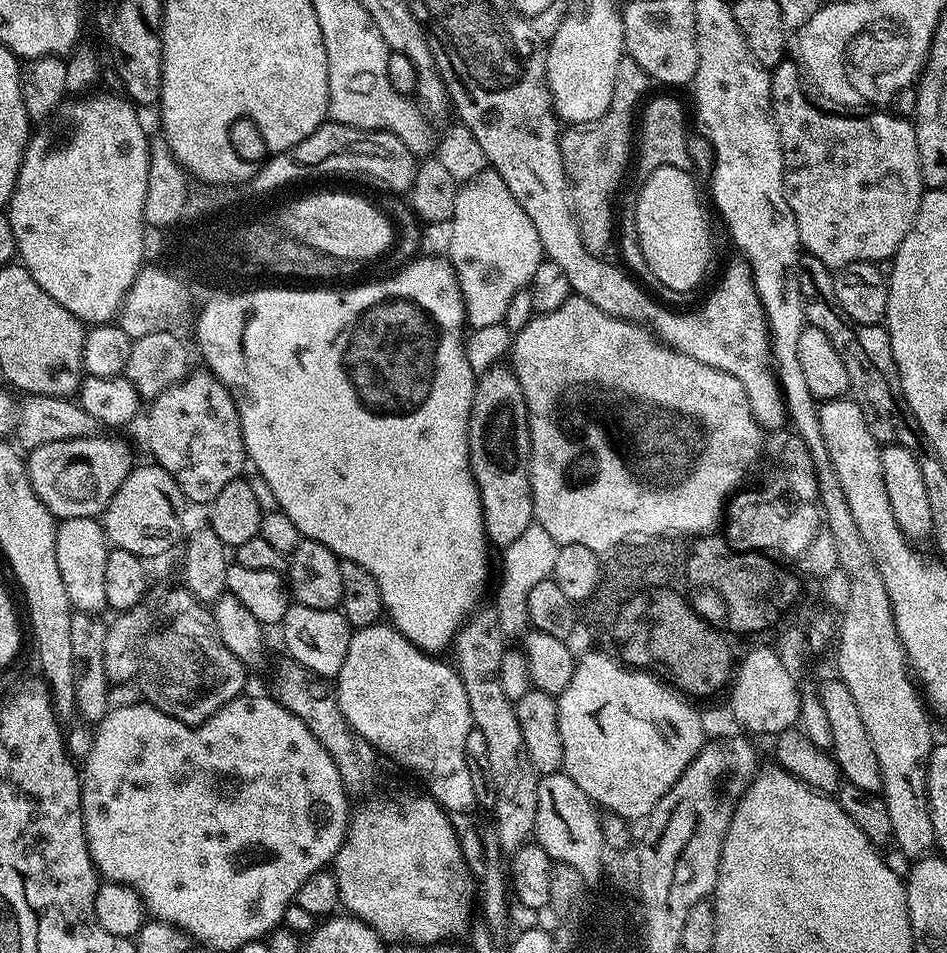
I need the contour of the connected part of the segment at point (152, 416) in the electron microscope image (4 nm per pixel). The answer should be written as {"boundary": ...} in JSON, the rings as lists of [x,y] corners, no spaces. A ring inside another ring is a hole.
{"boundary":[[[207,370],[189,371],[180,383],[170,386],[162,394],[151,401],[148,412],[148,448],[152,451],[151,459],[159,464],[174,482],[178,482],[178,490],[185,501],[191,504],[211,505],[218,493],[230,482],[241,479],[245,475],[244,464],[249,463],[248,451],[244,449],[244,439],[240,429],[240,419],[236,404],[227,388]]]}

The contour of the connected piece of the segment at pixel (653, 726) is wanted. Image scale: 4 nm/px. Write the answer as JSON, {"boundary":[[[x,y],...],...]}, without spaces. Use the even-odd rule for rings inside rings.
{"boundary":[[[595,650],[577,659],[574,678],[570,678],[570,686],[562,690],[556,705],[558,730],[562,734],[562,770],[578,782],[578,787],[593,804],[629,822],[651,816],[674,782],[682,778],[686,766],[690,766],[704,748],[700,744],[700,724],[696,724],[696,716],[692,716],[684,704],[676,704],[676,696],[668,696],[660,684],[652,684],[652,680],[644,680],[644,676],[620,672],[620,668],[614,668],[612,661]]]}

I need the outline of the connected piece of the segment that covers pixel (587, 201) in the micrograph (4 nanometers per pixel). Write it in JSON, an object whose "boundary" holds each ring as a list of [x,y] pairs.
{"boundary":[[[625,54],[618,62],[610,110],[606,110],[600,120],[589,124],[573,124],[565,127],[560,134],[562,166],[568,175],[572,212],[576,216],[586,250],[590,250],[590,254],[595,256],[604,256],[608,243],[611,240],[613,243],[614,240],[614,201],[621,191],[620,179],[627,168],[629,171],[630,161],[634,156],[634,113],[645,99],[644,91],[647,90],[648,84],[650,85],[650,77],[646,70],[642,70],[642,66],[634,62],[634,58]]]}

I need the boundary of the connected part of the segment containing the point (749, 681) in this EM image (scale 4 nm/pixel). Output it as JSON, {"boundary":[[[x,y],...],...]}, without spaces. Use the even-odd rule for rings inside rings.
{"boundary":[[[779,651],[767,653],[768,672],[763,672],[762,660],[748,656],[748,664],[740,672],[740,685],[730,694],[730,708],[740,715],[738,722],[745,733],[757,732],[760,736],[775,737],[793,727],[800,716],[800,692],[796,689],[797,677],[782,666]]]}

